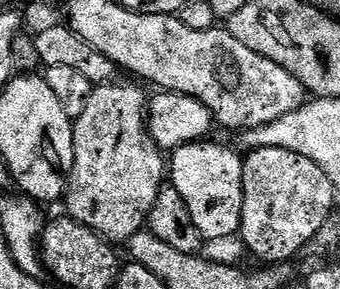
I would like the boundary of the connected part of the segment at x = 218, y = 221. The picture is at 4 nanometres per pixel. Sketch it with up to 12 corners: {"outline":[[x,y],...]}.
{"outline":[[226,145],[168,157],[203,242],[242,227],[242,162]]}

